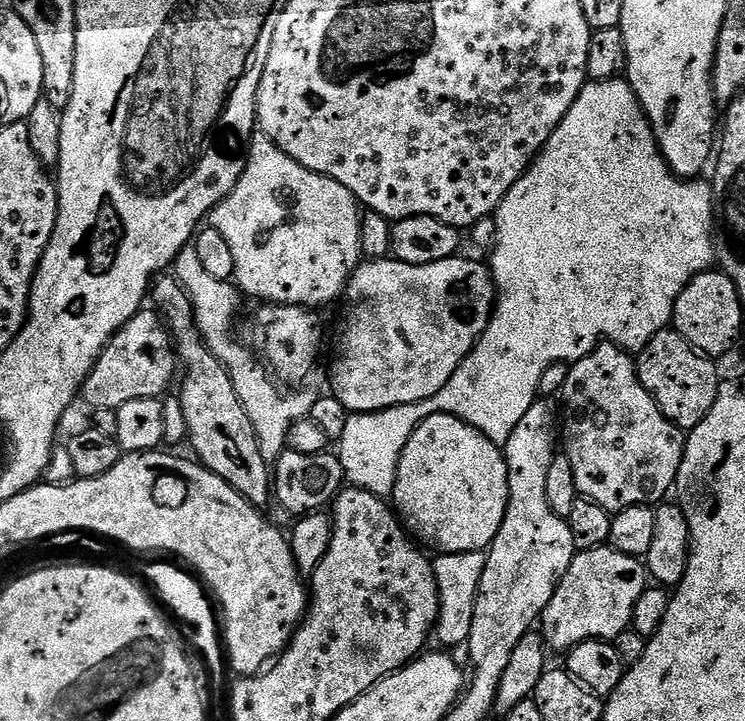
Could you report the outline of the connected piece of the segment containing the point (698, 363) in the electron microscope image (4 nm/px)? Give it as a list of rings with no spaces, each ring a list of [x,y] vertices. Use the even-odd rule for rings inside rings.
[[[665,330],[642,349],[635,357],[636,372],[640,375],[640,381],[646,391],[654,398],[654,402],[662,410],[664,417],[672,424],[677,424],[681,430],[691,430],[706,418],[706,414],[714,406],[718,398],[718,390],[722,381],[716,373],[715,363],[702,352],[697,352],[686,338],[682,338],[675,330]]]

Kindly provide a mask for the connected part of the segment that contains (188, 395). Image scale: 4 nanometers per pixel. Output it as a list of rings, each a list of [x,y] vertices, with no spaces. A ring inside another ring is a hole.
[[[164,274],[153,283],[150,289],[150,300],[151,303],[157,304],[155,307],[162,317],[176,349],[177,361],[182,365],[182,376],[184,372],[184,385],[178,391],[178,397],[188,427],[186,440],[188,444],[192,443],[192,448],[196,451],[195,459],[214,474],[218,474],[218,478],[222,478],[222,482],[230,485],[241,498],[248,500],[255,508],[267,509],[268,500],[270,504],[274,496],[273,473],[270,471],[270,465],[266,462],[266,458],[262,458],[262,450],[256,437],[254,422],[250,422],[246,410],[242,410],[242,402],[238,402],[234,382],[229,378],[225,368],[220,365],[220,359],[208,349],[202,334],[196,328],[194,310],[186,290],[175,275]]]

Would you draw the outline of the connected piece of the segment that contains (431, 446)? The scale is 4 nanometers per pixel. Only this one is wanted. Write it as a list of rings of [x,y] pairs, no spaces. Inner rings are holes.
[[[439,412],[423,420],[414,430],[410,442],[406,442],[406,450],[402,450],[398,462],[396,482],[391,485],[390,492],[391,503],[405,529],[421,545],[429,544],[443,554],[484,552],[494,542],[502,518],[506,518],[508,467],[501,445],[490,442],[486,434],[466,421]]]

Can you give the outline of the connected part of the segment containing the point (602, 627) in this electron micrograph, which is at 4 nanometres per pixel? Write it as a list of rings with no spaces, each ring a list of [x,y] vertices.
[[[611,546],[577,552],[576,557],[570,562],[570,570],[560,579],[560,584],[554,590],[554,598],[546,606],[542,617],[542,635],[545,644],[553,653],[567,654],[574,646],[587,640],[615,641],[622,630],[630,627],[634,606],[638,606],[638,598],[642,598],[644,589],[649,587],[650,577],[643,559],[622,554]]]

